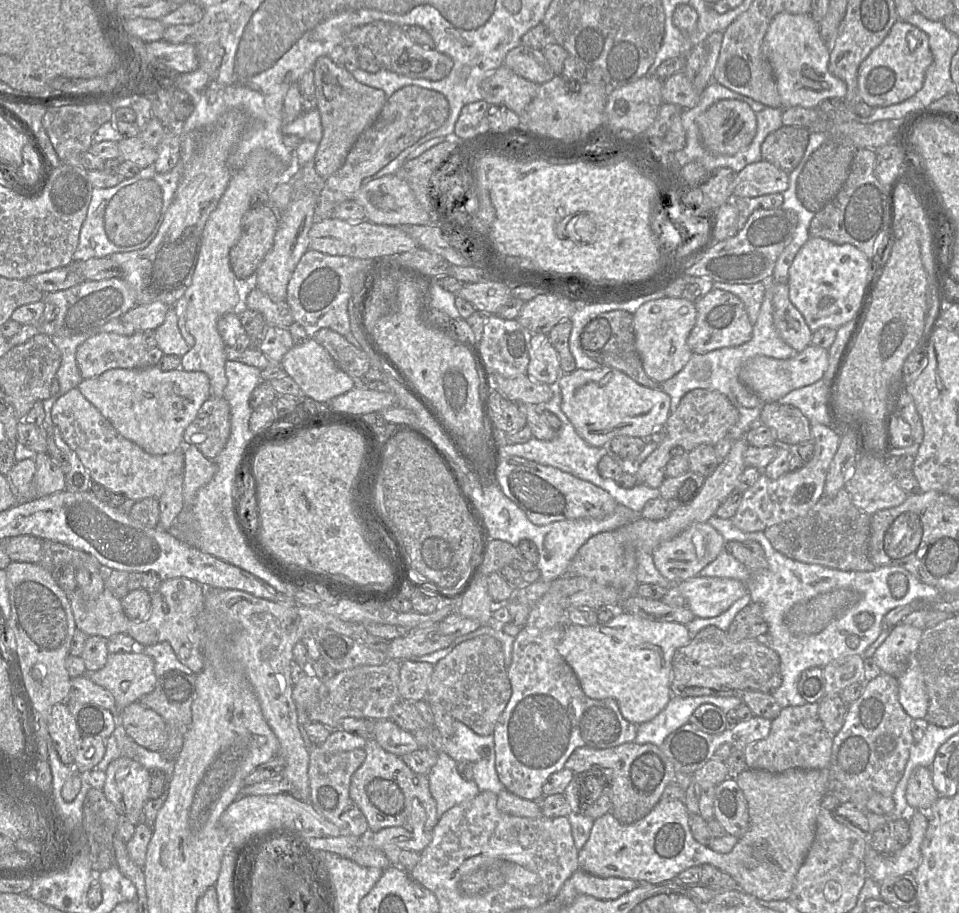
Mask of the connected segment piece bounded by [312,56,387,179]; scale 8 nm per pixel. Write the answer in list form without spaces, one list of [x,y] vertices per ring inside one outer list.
[[[328,56],[319,57],[312,71],[316,108],[320,113],[323,130],[313,162],[317,174],[326,179],[342,166],[359,135],[377,119],[387,97],[382,90],[356,81],[351,72],[336,65]]]

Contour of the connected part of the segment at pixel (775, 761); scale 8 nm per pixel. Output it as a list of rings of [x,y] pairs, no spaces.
[[[817,702],[782,708],[778,716],[771,721],[768,736],[745,747],[747,768],[770,773],[782,773],[789,769],[829,769],[834,735],[825,729],[818,711]]]

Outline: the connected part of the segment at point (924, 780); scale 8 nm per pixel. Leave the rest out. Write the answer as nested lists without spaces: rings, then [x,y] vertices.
[[[916,767],[906,787],[906,801],[912,810],[929,810],[939,798],[933,780],[931,768]]]

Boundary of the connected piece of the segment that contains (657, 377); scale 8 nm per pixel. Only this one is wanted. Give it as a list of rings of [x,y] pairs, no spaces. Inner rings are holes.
[[[682,298],[651,300],[637,309],[633,314],[635,346],[648,377],[657,383],[663,383],[684,368],[692,355],[687,339],[696,318],[695,303]]]

